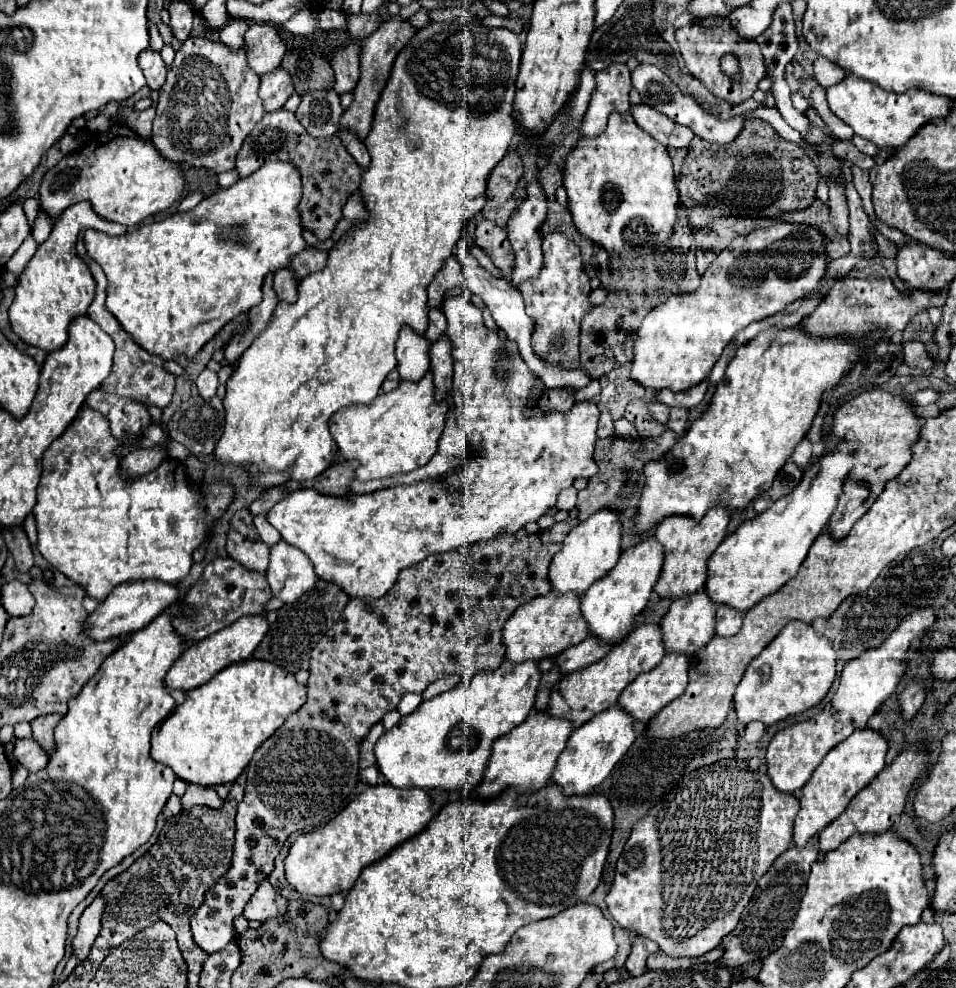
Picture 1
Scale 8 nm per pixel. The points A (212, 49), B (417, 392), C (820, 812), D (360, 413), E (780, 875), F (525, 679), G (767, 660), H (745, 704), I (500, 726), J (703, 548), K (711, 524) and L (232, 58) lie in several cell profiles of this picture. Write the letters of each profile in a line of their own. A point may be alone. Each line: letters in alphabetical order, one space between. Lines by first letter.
A L
B D
C
E
F I
G H
J K

